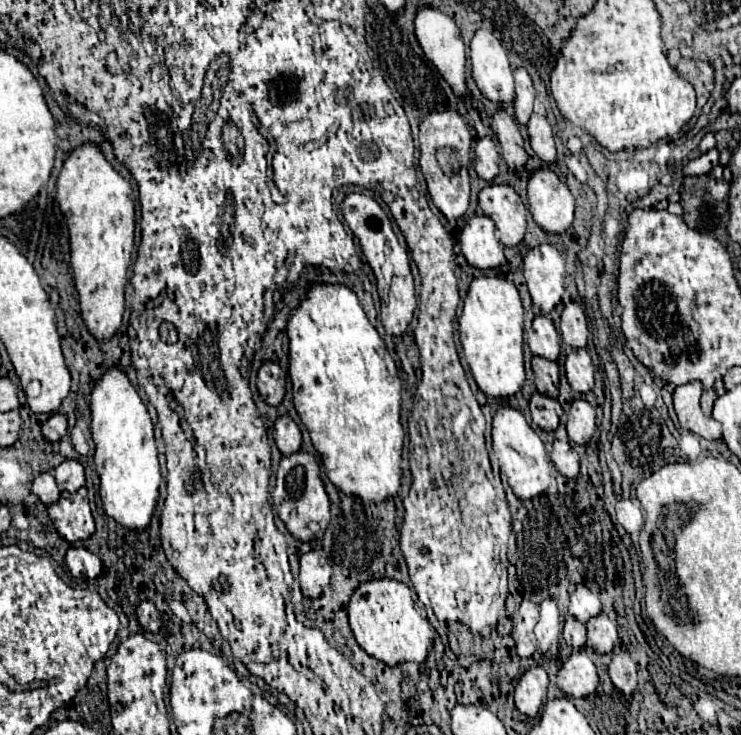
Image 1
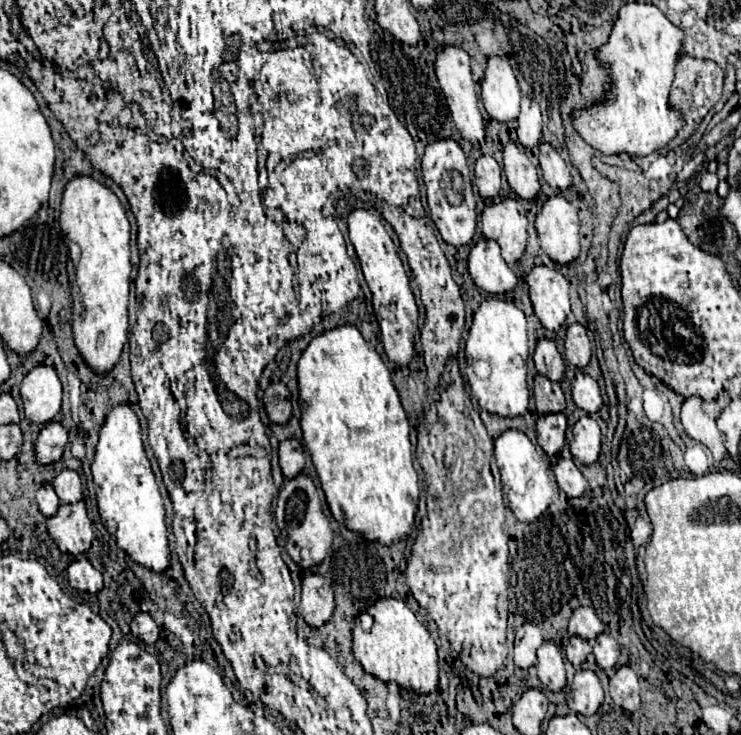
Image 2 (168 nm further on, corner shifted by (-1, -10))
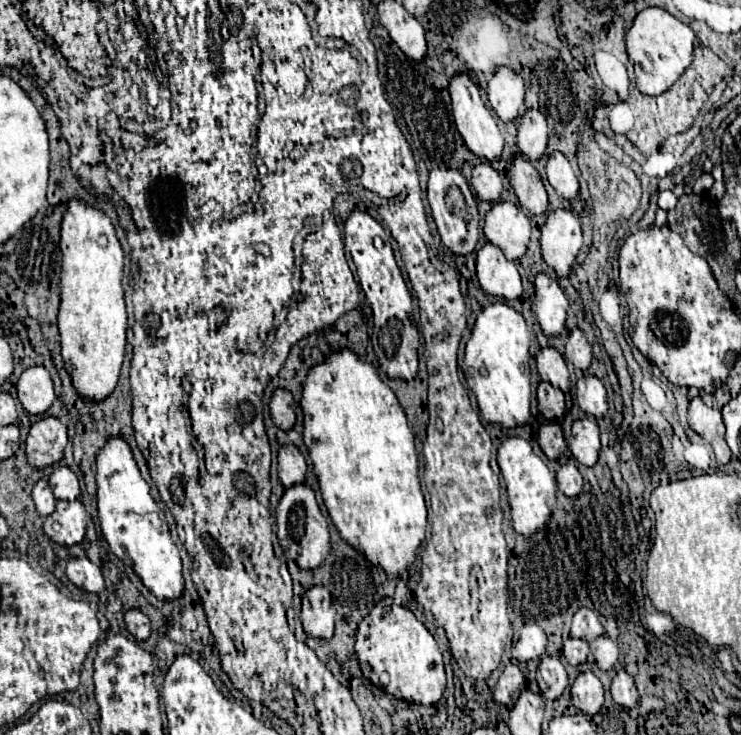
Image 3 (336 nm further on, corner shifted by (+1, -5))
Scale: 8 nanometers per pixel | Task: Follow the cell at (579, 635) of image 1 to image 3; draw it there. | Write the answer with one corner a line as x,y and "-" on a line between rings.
567,639
565,641
565,647
563,647
563,655
567,659
569,665
581,665
587,661
587,655
589,655
589,645
585,643
585,639

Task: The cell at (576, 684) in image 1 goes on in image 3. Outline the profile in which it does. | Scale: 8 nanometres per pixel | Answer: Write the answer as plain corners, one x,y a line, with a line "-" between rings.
583,671
571,685
571,701
587,715
595,715
603,707
603,685
593,671

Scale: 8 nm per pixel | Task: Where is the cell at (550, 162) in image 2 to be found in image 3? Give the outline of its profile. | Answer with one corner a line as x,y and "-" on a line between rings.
559,151
547,155
547,179
551,183
551,187
557,191
557,195
565,197
565,199
573,199
579,191
579,183
575,173
571,171
571,165
567,161
567,157

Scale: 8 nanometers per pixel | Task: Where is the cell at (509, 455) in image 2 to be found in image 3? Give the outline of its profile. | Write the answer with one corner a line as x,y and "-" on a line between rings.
523,437
503,439
503,443
499,445
499,451
497,451
497,463
499,463
499,469
501,469
503,479
507,483
507,495
509,495
511,517
513,517
515,529
523,535
535,533
539,527
543,527
547,523
547,519
553,513
555,491
557,491
557,483
555,483
553,473
533,453
533,447

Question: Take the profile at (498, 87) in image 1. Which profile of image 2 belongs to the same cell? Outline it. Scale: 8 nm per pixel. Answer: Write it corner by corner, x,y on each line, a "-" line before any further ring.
491,56
485,78
481,82
481,98
491,118
499,122
513,122
519,116
521,90
507,60

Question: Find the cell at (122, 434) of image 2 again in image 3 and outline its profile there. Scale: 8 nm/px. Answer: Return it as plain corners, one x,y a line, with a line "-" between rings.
123,435
107,439
107,443
97,453
95,467
99,521
111,551
125,565
133,567
133,571
157,599
177,599
183,591
179,549
171,541
165,515
151,495
151,487
143,479
127,439

